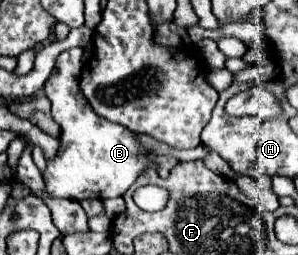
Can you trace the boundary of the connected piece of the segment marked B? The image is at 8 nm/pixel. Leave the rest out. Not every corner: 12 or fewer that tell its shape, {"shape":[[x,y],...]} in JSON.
{"shape":[[82,48],[56,60],[44,92],[60,150],[44,170],[54,198],[116,198],[150,166],[180,162],[90,108]]}

